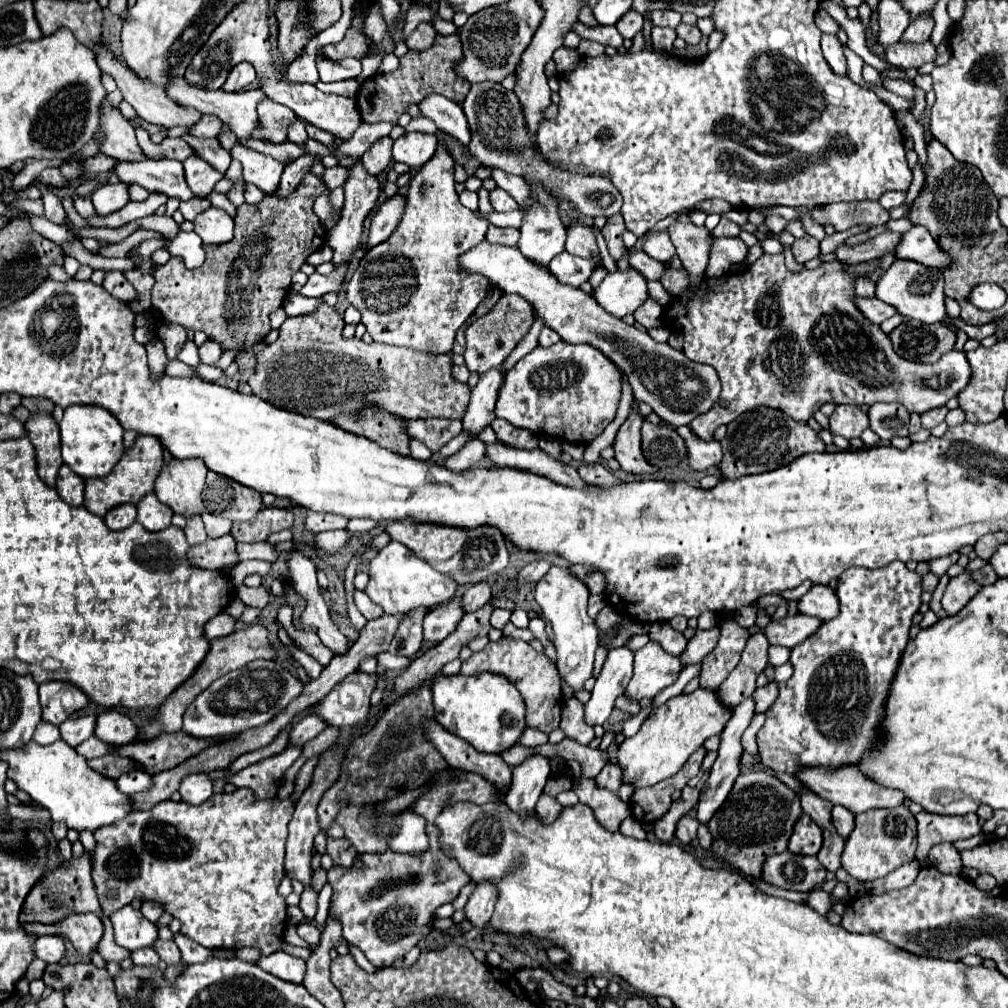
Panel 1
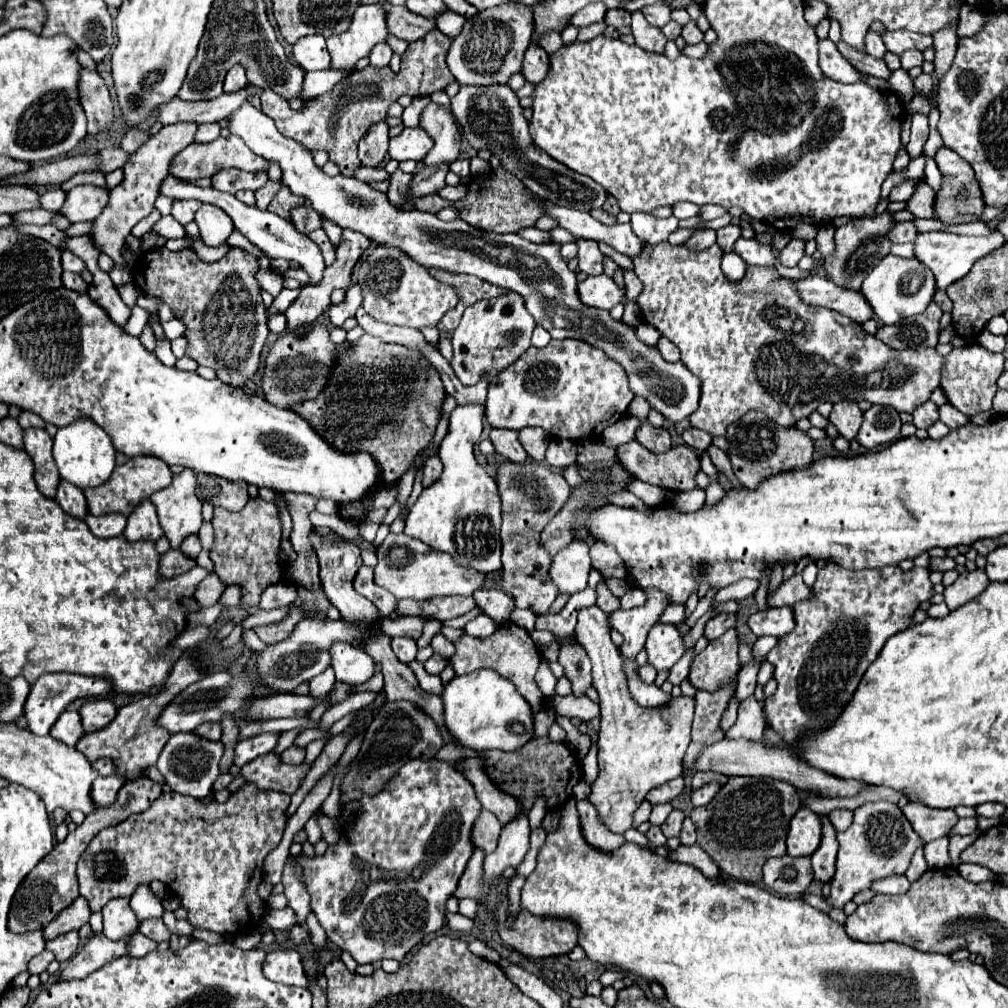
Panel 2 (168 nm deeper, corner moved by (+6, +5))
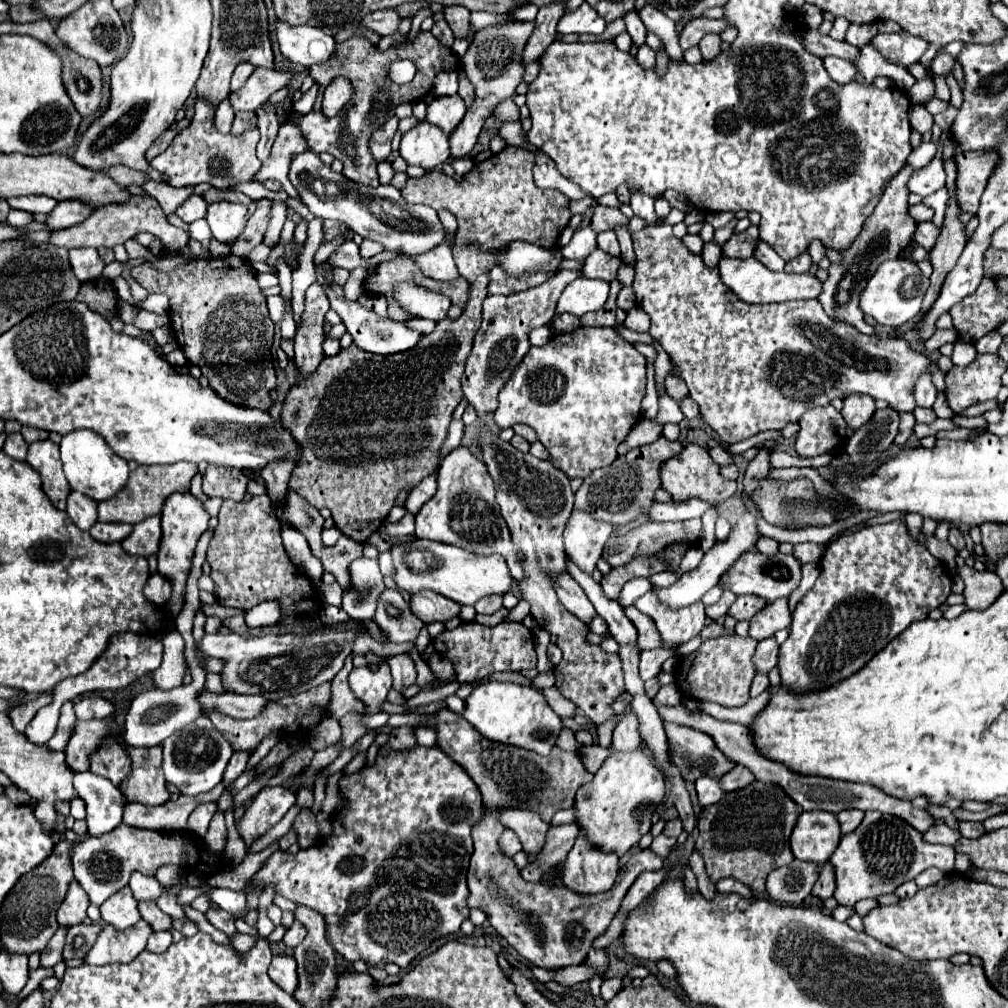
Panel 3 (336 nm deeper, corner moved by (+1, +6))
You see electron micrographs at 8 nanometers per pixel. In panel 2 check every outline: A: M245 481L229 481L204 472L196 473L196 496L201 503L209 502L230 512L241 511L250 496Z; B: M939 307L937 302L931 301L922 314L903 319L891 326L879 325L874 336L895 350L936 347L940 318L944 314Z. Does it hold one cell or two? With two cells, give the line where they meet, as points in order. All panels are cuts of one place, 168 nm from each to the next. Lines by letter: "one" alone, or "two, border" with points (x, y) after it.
A: one
B: one

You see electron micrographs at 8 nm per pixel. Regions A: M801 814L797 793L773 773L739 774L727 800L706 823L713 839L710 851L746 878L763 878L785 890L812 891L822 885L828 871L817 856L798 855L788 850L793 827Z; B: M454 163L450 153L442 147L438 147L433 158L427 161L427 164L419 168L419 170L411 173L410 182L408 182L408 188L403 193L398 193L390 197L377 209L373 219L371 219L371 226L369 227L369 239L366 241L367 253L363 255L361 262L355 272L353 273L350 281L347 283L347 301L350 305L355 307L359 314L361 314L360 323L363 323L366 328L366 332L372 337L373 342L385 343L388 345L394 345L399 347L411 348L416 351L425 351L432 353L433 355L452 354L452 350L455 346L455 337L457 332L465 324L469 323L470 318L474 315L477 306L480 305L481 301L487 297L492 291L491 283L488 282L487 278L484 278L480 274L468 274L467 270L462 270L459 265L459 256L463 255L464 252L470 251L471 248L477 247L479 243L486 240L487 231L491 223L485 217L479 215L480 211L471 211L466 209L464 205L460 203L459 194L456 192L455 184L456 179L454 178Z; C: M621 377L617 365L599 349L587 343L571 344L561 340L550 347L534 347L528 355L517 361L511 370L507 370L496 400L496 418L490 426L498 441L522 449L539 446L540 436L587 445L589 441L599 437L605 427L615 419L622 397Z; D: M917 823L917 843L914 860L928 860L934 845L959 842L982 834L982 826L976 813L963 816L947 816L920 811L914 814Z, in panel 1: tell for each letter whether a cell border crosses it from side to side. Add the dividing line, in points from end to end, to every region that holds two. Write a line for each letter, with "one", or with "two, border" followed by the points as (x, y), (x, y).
A: two, border (787, 850), (771, 854), (762, 863), (760, 877)
B: two, border (403, 193), (402, 212), (396, 227), (388, 237), (369, 248)
C: two, border (496, 418), (504, 418), (513, 426), (532, 430), (539, 436)
D: one

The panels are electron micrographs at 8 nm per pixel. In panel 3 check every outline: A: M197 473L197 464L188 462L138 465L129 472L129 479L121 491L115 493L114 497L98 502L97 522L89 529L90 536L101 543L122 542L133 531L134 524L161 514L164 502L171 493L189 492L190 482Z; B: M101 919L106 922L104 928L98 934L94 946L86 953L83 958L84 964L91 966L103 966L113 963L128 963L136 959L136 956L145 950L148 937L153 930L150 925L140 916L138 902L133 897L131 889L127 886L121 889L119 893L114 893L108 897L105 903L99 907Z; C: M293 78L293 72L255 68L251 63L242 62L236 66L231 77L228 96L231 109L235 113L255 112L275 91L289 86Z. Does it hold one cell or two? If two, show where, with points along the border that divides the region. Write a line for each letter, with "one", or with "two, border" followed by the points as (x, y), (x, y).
A: two, border (97, 521), (125, 522), (133, 525)
B: two, border (140, 917), (132, 926), (123, 930), (118, 930), (111, 924), (107, 924)
C: two, border (255, 68), (238, 88), (231, 91)

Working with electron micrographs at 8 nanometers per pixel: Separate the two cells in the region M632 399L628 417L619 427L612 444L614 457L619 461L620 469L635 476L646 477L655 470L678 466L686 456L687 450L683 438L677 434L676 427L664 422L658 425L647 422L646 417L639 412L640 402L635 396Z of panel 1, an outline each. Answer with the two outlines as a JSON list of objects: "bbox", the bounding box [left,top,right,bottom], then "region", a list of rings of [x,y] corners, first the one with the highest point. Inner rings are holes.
[{"bbox":[612,396,655,477],"region":[[[635,396],[632,399],[628,417],[619,427],[612,448],[620,469],[635,476],[646,477],[655,472],[655,468],[642,455],[640,430],[646,417],[639,412],[640,402]]]},{"bbox":[640,420,686,470],"region":[[[645,420],[640,432],[642,455],[655,470],[678,466],[686,456],[685,443],[676,427],[664,422],[654,425]]]}]

